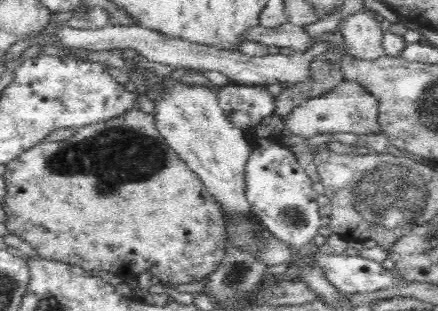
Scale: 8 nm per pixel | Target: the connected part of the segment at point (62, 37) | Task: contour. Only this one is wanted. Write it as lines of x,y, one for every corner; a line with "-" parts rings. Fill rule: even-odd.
64,22
55,31
55,37
63,47
74,47
88,51
103,51
118,49
125,53
137,53
146,58
149,62
163,63
170,65
172,69
184,67
185,69
220,71
228,77
229,84
247,85
247,86
268,86
273,83
295,83
305,82
310,75
310,64
314,57
326,52
329,43
319,41
314,44
312,49
305,53
290,52
284,53
282,50
278,55
266,55
258,57
249,57
240,50
220,50
212,45
200,45
199,43
190,43
182,39
166,37
158,32
146,29
138,24
131,26
112,26
108,25
100,29
76,29
70,27

